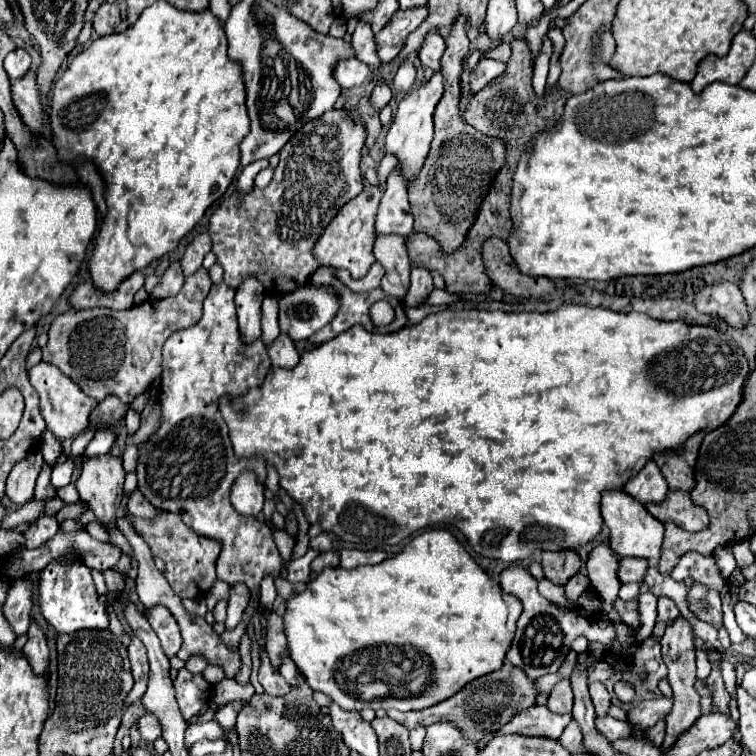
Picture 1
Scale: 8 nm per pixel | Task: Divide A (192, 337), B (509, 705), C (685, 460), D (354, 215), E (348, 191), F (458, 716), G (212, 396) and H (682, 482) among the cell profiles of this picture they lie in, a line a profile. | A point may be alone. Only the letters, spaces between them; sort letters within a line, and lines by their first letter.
A G
B F
C H
D
E

